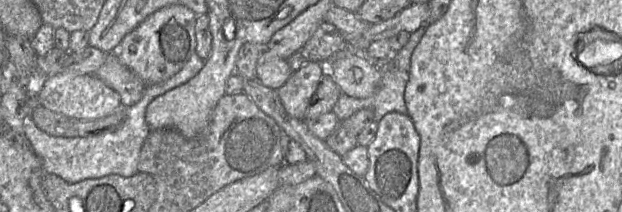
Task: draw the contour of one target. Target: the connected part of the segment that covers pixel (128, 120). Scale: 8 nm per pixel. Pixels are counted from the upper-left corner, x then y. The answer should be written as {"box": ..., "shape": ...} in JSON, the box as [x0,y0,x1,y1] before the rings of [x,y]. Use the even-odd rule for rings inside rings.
{"box":[22,53,205,183],"shape":[[[194,53],[187,64],[168,80],[146,87],[141,99],[134,105],[125,108],[126,117],[122,125],[113,132],[88,137],[57,137],[39,129],[31,114],[24,117],[22,129],[39,157],[44,173],[58,175],[68,183],[85,179],[101,178],[107,175],[133,176],[138,172],[138,162],[142,145],[150,129],[145,120],[148,105],[153,99],[179,87],[196,76],[205,65],[205,60]]]}

